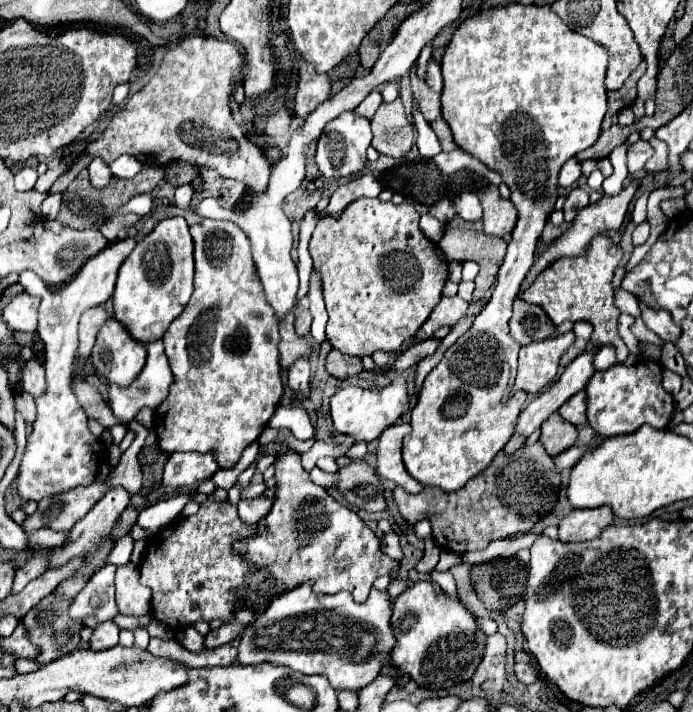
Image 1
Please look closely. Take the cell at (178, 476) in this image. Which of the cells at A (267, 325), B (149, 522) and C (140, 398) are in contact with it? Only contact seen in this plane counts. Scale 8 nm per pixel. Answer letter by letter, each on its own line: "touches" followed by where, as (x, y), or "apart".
A: touches (198, 452)
B: touches (161, 497)
C: apart

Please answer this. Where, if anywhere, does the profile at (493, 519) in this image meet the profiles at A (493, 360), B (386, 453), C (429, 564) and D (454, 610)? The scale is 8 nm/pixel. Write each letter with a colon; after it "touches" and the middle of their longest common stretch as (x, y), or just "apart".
A: touches (465, 482)
B: touches (408, 491)
C: touches (436, 542)
D: apart

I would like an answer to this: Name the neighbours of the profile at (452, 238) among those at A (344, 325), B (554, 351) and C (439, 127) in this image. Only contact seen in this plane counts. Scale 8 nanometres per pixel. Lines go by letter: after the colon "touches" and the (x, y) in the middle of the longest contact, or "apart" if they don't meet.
A: touches (442, 252)
B: apart
C: apart

